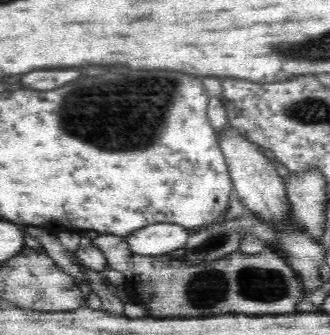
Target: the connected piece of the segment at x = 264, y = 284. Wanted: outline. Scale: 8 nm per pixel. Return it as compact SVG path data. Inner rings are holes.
M104 234L98 236L95 243L106 254L108 267L125 276L124 290L129 300L142 308L142 316L190 318L228 315L228 312L288 315L294 313L296 304L306 298L297 272L275 250L254 255L238 252L210 263L187 264L182 256L136 255L130 252L130 247L120 236Z

